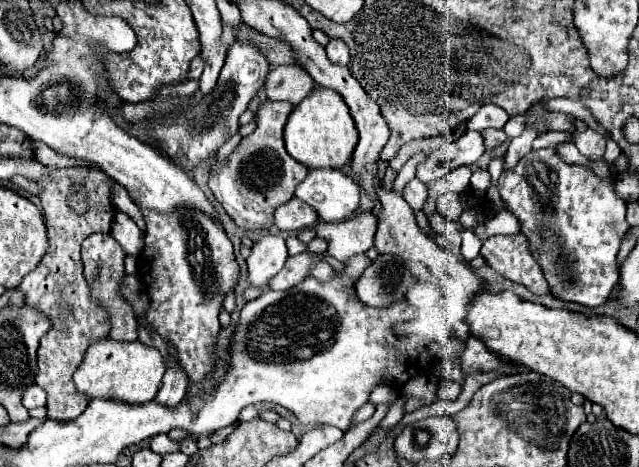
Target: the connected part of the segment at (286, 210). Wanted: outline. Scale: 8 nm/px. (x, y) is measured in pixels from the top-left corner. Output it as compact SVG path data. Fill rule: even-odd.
M290 198L286 204L278 206L276 212L274 212L274 224L280 228L280 230L294 230L294 232L300 232L304 228L310 228L318 222L318 214L312 206L308 206L306 202L302 200L296 200Z

